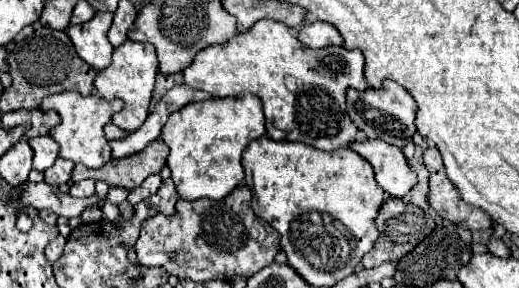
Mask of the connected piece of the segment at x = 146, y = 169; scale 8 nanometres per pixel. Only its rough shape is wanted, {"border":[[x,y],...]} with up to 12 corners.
{"border":[[161,139],[99,169],[75,165],[71,181],[95,179],[131,191],[165,167]]}

